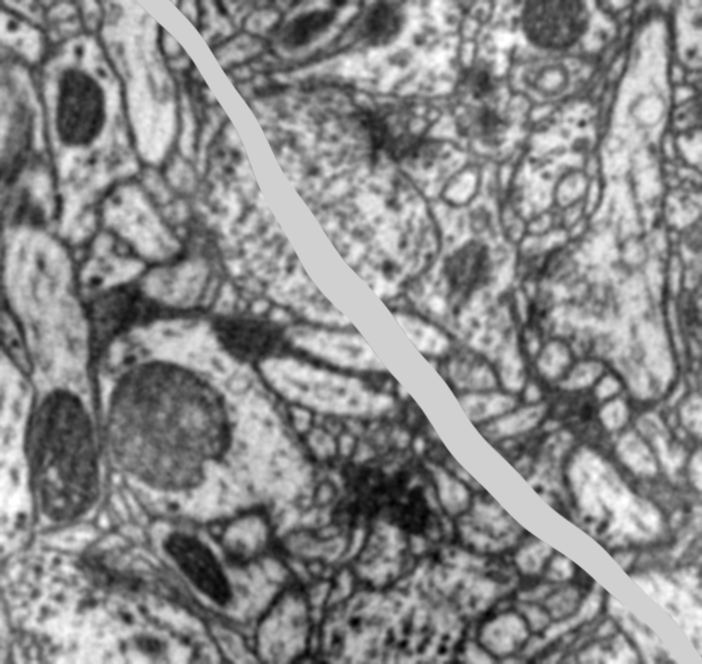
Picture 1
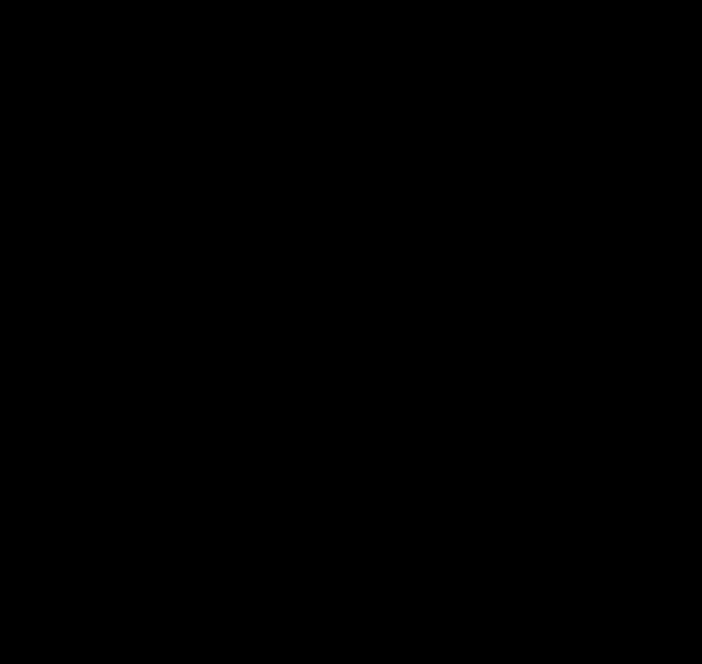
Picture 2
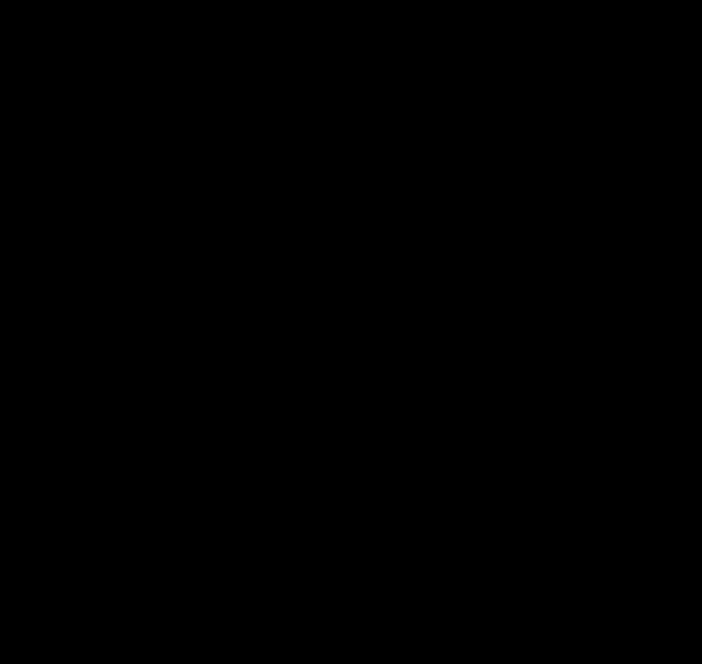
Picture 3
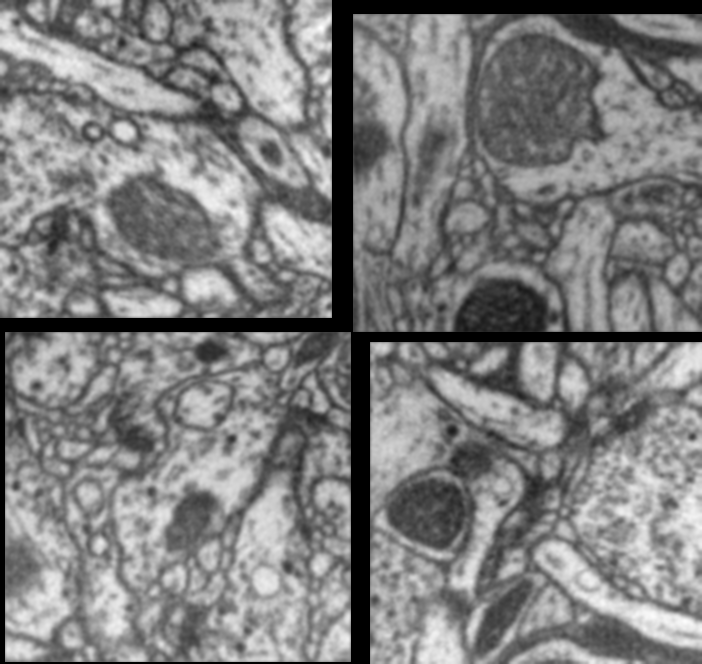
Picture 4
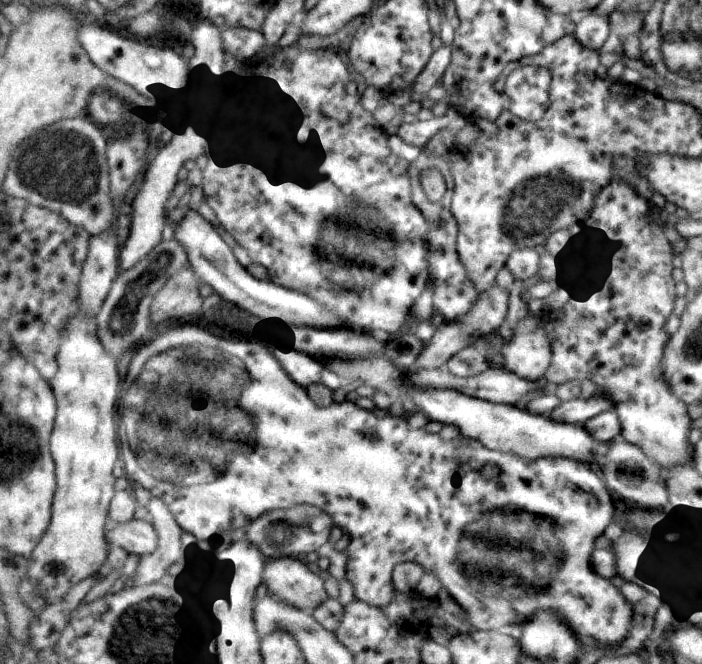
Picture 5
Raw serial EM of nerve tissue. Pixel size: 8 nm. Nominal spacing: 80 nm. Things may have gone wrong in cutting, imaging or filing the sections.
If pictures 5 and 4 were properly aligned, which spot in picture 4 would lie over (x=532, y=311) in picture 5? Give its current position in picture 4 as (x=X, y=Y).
(x=180, y=631)

